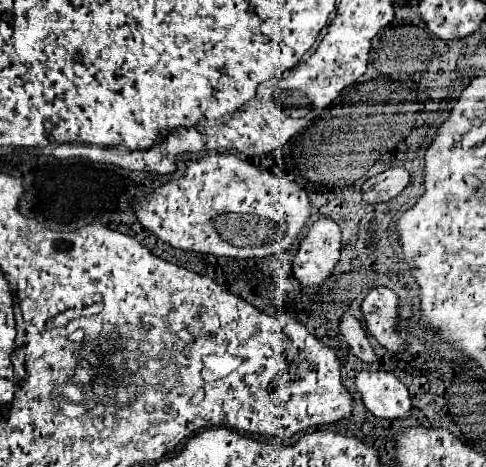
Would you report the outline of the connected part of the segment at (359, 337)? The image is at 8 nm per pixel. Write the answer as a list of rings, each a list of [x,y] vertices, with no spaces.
[[[342,315],[340,317],[340,333],[342,337],[348,341],[352,353],[366,361],[366,363],[372,363],[376,357],[374,357],[374,351],[372,351],[372,345],[368,341],[368,335],[362,327],[362,323],[358,319],[354,319],[352,315]]]

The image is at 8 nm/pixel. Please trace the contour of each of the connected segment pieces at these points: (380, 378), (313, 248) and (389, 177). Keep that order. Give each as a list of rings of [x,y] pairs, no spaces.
[[[360,371],[354,385],[370,413],[382,419],[408,417],[412,401],[406,385],[386,371]]]
[[[316,219],[304,233],[292,271],[304,285],[320,285],[340,257],[340,229],[332,219]]]
[[[404,167],[386,169],[380,175],[374,175],[366,181],[366,203],[382,203],[396,197],[410,181],[410,175]]]

